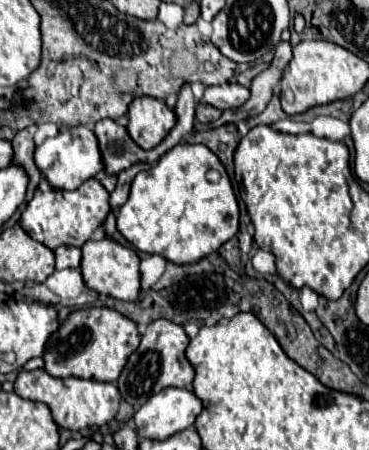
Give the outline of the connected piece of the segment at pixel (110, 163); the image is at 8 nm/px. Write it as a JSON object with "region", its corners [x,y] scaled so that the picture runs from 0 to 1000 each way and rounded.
{"region":[[[306,264],[268,269],[252,291],[263,300],[263,313],[268,313],[268,327],[279,340],[285,380],[295,389],[317,389],[322,380],[355,371],[360,362],[420,362],[436,344],[447,344],[469,327],[469,318],[458,309],[447,309],[420,331],[393,336],[377,322],[366,322],[366,313],[350,304],[344,287]]]}

